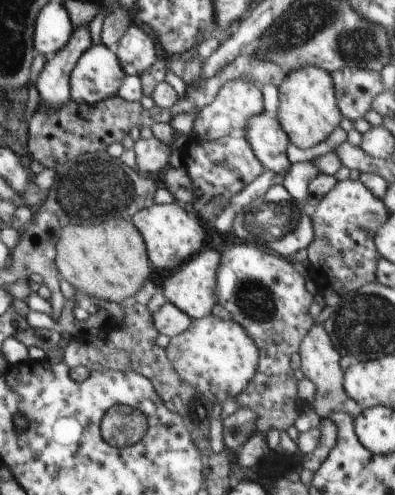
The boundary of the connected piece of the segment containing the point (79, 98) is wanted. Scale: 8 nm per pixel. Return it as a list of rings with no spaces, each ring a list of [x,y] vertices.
[[[102,43],[92,45],[70,73],[71,101],[78,106],[95,105],[117,96],[126,76],[114,52]]]

